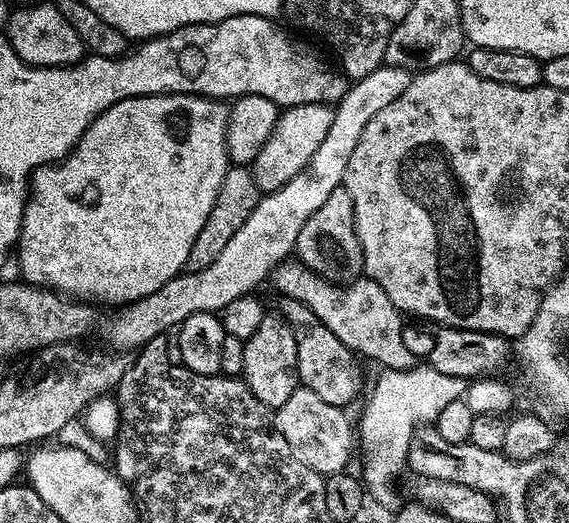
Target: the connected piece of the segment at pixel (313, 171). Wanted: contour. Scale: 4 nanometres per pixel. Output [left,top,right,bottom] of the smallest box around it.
[108,64,411,350]

